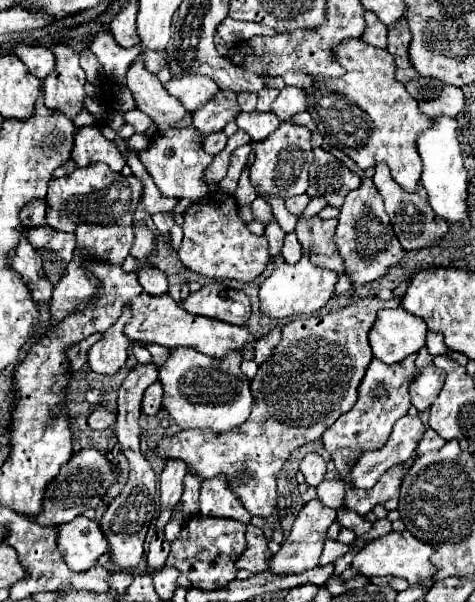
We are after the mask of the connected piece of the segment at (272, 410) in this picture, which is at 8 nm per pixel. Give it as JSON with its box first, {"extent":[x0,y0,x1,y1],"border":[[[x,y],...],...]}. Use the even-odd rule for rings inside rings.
{"extent":[154,296,402,516],"border":[[[392,296],[388,302],[364,298],[326,316],[288,322],[282,328],[282,340],[276,352],[258,368],[252,380],[252,392],[256,392],[252,416],[222,434],[182,430],[172,436],[162,436],[156,442],[154,456],[164,462],[182,460],[188,464],[188,472],[202,480],[226,476],[232,492],[252,516],[274,516],[278,512],[278,472],[294,448],[318,440],[340,414],[352,408],[356,388],[374,358],[368,334],[376,322],[378,310],[398,308],[400,300],[402,296]]]}

